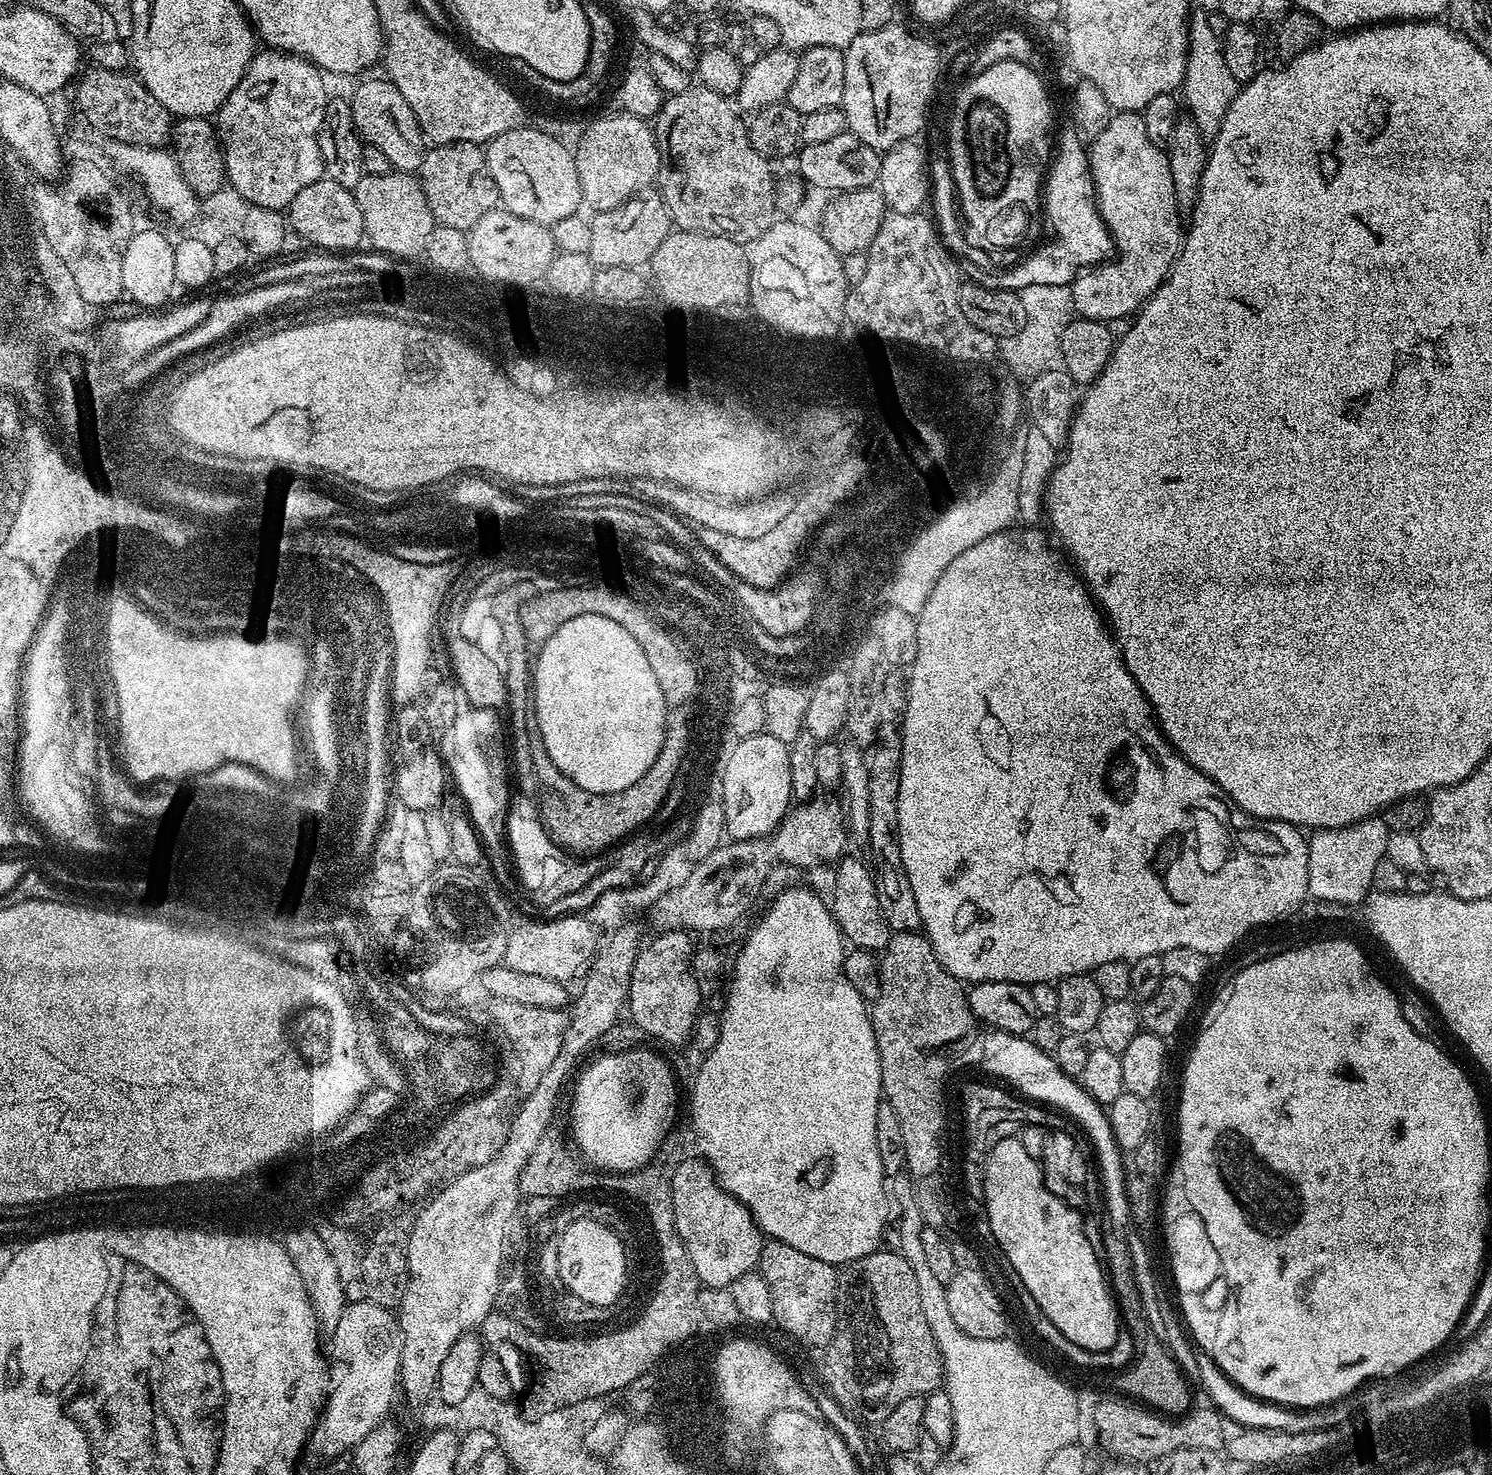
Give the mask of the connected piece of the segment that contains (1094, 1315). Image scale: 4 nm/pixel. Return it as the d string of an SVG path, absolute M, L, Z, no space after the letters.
M1019 1135L1010 1136L1005 1138L1004 1141L998 1142L997 1145L989 1150L987 1160L984 1164L984 1206L988 1214L988 1220L990 1228L994 1232L998 1246L1005 1252L1006 1258L1010 1260L1010 1265L1014 1266L1014 1270L1017 1271L1019 1278L1026 1286L1026 1290L1033 1296L1034 1302L1042 1310L1042 1314L1046 1316L1066 1336L1069 1345L1072 1348L1082 1347L1088 1351L1106 1351L1114 1346L1115 1340L1118 1338L1118 1334L1122 1329L1122 1321L1118 1315L1118 1309L1114 1303L1114 1297L1110 1291L1109 1281L1106 1279L1105 1269L1102 1267L1102 1263L1095 1257L1095 1253L1091 1250L1090 1242L1087 1241L1086 1234L1081 1229L1081 1217L1079 1215L1072 1216L1073 1209L1064 1201L1058 1199L1052 1191L1044 1184L1044 1173L1041 1165L1032 1161L1032 1156L1028 1153L1026 1145L1020 1141Z

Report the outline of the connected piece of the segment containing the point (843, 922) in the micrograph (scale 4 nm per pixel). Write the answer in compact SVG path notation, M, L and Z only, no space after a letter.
M848 854L837 861L833 871L832 898L829 898L828 904L843 937L855 948L871 952L883 951L892 931L879 909L875 877L869 865Z

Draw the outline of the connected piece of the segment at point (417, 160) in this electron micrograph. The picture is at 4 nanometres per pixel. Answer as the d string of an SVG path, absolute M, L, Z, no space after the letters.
M387 78L364 80L353 90L352 96L350 95L350 103L352 106L352 121L361 141L365 145L380 150L390 160L393 169L409 174L415 173L424 160L426 137L420 131L418 118L414 118L414 110L410 110L410 106L406 106L406 98L402 98L402 94L398 94L398 86L394 86L392 81Z

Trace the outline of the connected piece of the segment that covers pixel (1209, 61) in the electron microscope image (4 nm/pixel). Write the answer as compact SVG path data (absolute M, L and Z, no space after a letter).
M1193 11L1188 18L1188 61L1182 85L1184 100L1188 103L1187 115L1195 121L1202 133L1215 133L1237 91L1234 74L1230 74L1230 69L1226 66L1221 37L1216 36L1208 25L1208 12Z

